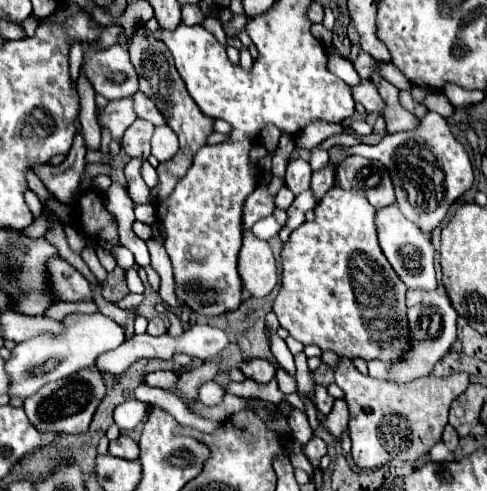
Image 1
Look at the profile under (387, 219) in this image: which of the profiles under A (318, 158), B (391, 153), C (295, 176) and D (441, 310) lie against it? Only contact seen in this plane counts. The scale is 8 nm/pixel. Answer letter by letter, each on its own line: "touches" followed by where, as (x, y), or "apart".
A: apart
B: touches (410, 220)
C: apart
D: touches (422, 289)

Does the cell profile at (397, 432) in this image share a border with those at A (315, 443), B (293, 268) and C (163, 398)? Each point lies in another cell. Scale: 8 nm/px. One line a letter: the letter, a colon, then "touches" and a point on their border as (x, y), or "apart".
A: apart
B: touches (346, 357)
C: apart

